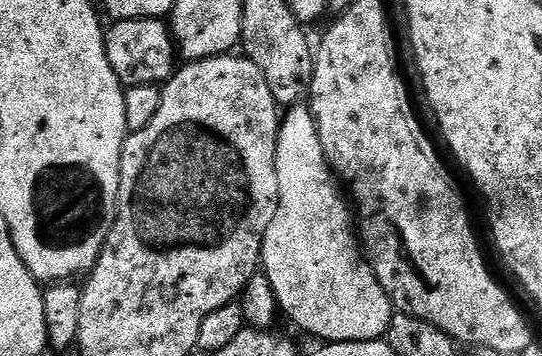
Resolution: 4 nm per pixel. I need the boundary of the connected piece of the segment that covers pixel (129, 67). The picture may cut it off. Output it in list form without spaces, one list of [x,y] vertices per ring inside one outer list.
[[[139,18],[138,20],[115,21],[113,26],[106,30],[104,35],[106,56],[110,60],[110,68],[118,76],[118,80],[125,87],[138,84],[154,84],[160,86],[172,77],[178,66],[178,51],[176,43],[172,40],[172,31],[167,21],[158,18]]]

